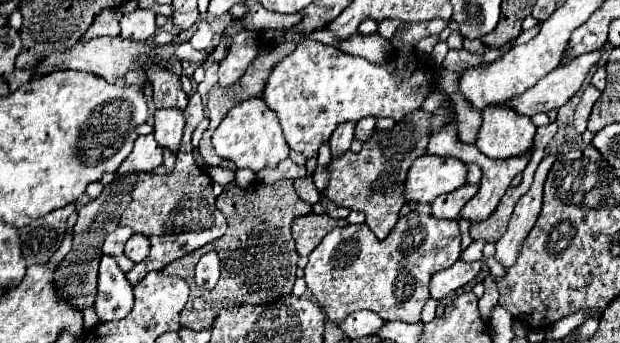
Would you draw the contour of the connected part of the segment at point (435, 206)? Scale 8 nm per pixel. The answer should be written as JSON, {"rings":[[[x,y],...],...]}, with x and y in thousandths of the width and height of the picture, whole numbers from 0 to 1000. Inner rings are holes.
{"rings":[[[748,534],[745,545],[739,545],[735,557],[716,563],[710,569],[700,592],[697,592],[697,627],[706,638],[739,638],[742,609],[768,569],[768,557],[774,551],[774,539],[761,539],[761,534]]]}

